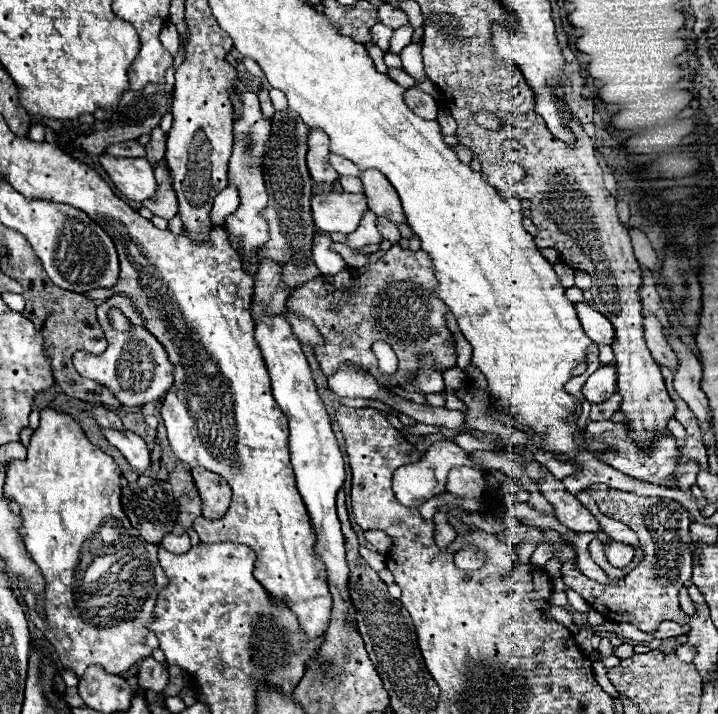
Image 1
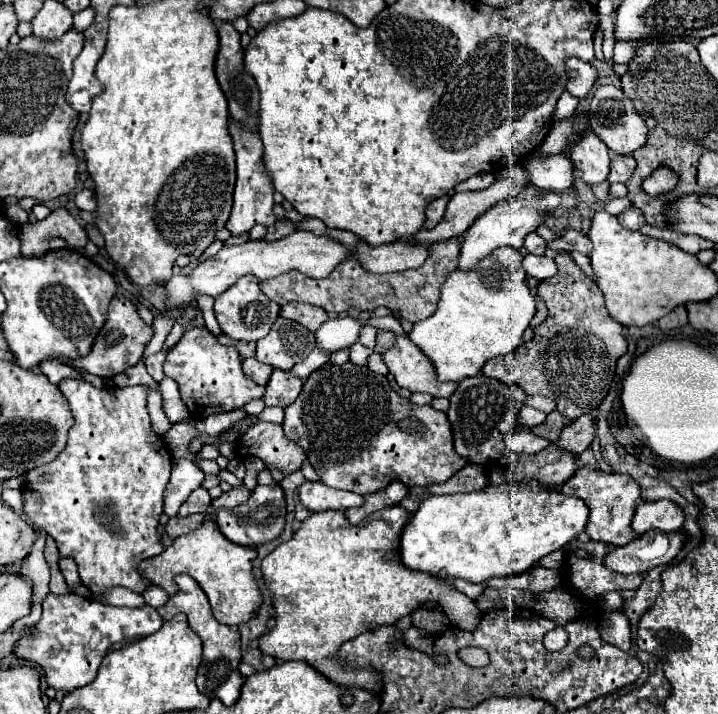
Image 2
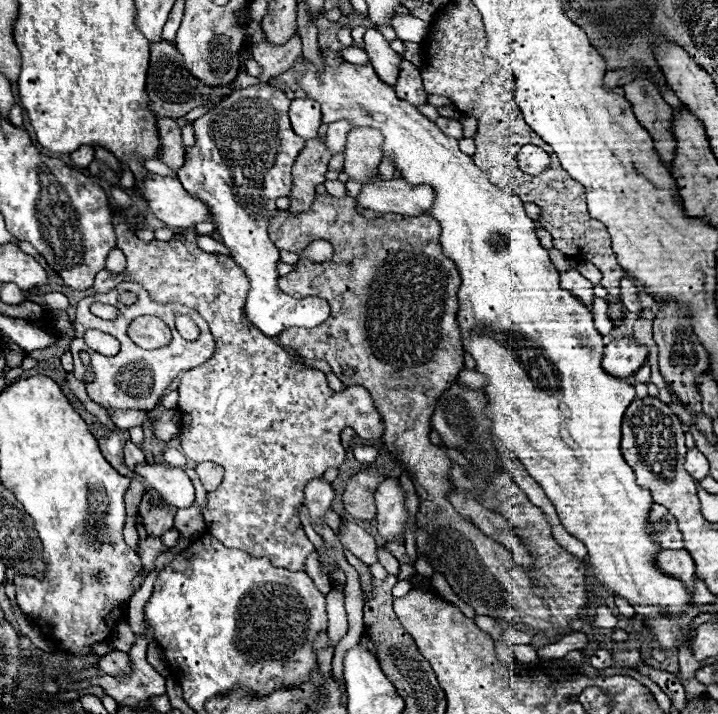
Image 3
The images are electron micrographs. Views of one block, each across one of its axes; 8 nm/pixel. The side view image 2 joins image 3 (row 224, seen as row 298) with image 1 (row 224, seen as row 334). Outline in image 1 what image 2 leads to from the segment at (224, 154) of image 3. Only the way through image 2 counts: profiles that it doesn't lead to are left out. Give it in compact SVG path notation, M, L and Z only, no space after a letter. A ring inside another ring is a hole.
M244 92L240 98L242 98L244 106L242 106L242 118L238 122L234 122L234 150L232 150L232 158L230 158L230 178L240 190L240 206L234 214L226 216L226 230L232 236L238 236L242 240L244 256L252 256L252 254L260 252L260 246L268 240L268 226L260 218L260 210L268 202L260 162L266 152L266 140L270 134L270 120L262 118L260 102L254 92Z

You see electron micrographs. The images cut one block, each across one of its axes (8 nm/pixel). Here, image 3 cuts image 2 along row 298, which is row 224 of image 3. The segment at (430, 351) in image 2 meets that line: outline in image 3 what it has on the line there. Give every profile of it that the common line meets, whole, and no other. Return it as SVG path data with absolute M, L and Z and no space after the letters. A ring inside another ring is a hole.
M326 50L326 52L320 52L322 54L322 62L324 62L324 70L318 74L318 68L304 58L304 74L298 80L298 86L306 92L306 98L310 100L316 100L320 102L322 106L322 122L324 124L332 124L332 122L338 122L338 120L348 120L352 128L376 128L382 132L384 136L384 144L382 144L382 152L386 158L392 158L392 166L396 168L396 176L398 178L404 178L410 186L422 186L422 184L428 184L434 188L434 204L432 208L428 210L428 214L432 218L436 218L442 226L442 252L456 264L458 272L460 272L460 278L462 278L462 286L458 290L458 328L460 328L460 340L462 340L462 346L464 350L476 360L476 370L480 374L486 376L486 384L484 384L484 394L486 394L486 400L488 400L488 418L492 422L492 434L496 434L504 446L512 452L516 452L516 456L522 460L522 464L526 466L526 470L530 472L530 476L544 488L546 496L552 500L552 504L556 506L556 512L560 516L560 522L562 526L572 534L576 536L578 540L582 540L588 548L588 564L590 564L590 570L592 574L600 580L600 584L610 592L610 594L620 594L624 596L638 614L644 616L644 622L648 624L648 630L656 636L658 644L662 650L668 650L668 648L678 648L678 644L682 642L688 642L688 638L682 636L682 630L678 628L676 624L676 614L682 612L684 608L688 608L692 604L692 598L688 594L688 590L676 580L676 578L670 578L666 574L662 574L660 570L656 570L652 558L656 554L656 550L660 550L656 544L652 544L652 540L648 538L644 526L646 526L646 516L650 512L650 504L652 504L652 494L644 488L640 488L636 484L636 476L634 476L634 470L624 462L622 454L620 454L620 424L622 424L622 416L624 416L624 410L632 404L636 392L632 386L628 386L624 380L620 378L614 378L610 374L606 374L602 368L600 368L600 362L602 362L602 354L604 354L604 342L602 342L602 336L598 334L598 330L594 328L594 320L592 320L592 314L588 312L588 308L584 304L580 304L578 298L574 298L572 294L568 294L568 290L562 290L560 288L560 272L556 270L556 266L550 262L550 256L548 256L548 250L544 250L540 246L540 240L534 232L534 220L530 220L524 212L524 202L520 198L516 198L518 194L514 192L504 192L500 190L498 186L494 186L490 180L488 180L488 174L484 170L480 170L472 156L460 152L458 148L458 140L456 138L450 138L446 134L440 132L440 128L428 120L424 114L420 114L420 110L404 100L400 100L394 92L394 86L382 82L378 78L378 74L374 72L372 64L364 64L364 66L358 66L358 64L350 64L346 62L340 52L336 50Z

